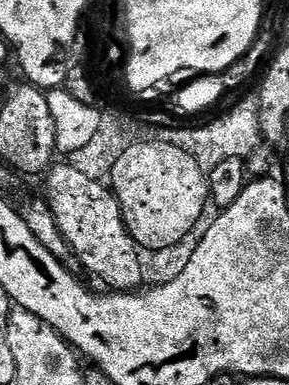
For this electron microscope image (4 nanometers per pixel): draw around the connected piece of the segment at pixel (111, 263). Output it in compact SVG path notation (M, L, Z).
M68 163L56 164L46 174L47 190L45 196L49 207L53 211L53 219L57 219L57 227L61 227L61 235L69 243L69 247L75 252L75 258L80 266L88 269L99 281L104 281L106 288L111 291L135 291L143 285L140 260L138 253L140 248L129 235L127 224L123 222L123 212L114 192L106 184L103 185L98 176L83 174Z

